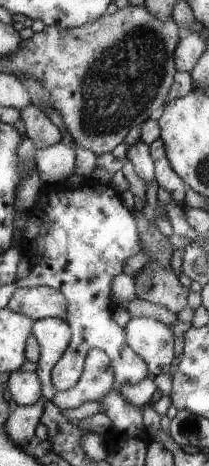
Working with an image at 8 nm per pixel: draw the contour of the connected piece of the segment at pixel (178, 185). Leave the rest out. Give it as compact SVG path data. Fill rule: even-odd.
M161 138L149 144L150 154L154 160L154 178L180 204L185 204L187 184L174 172L166 158L164 142Z

